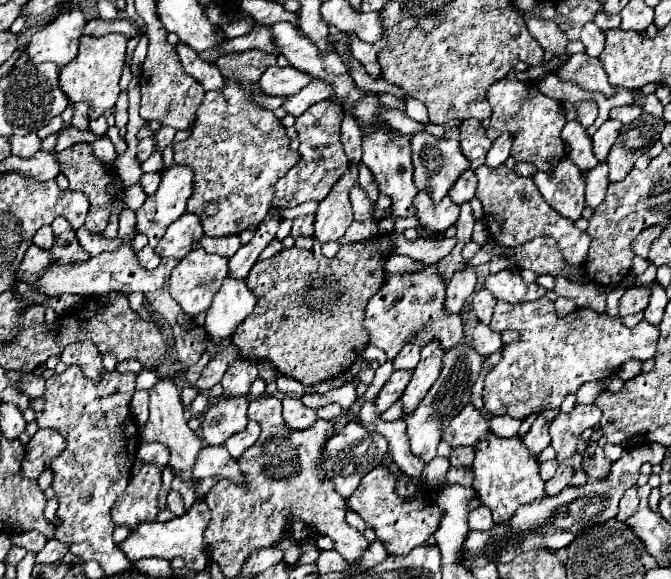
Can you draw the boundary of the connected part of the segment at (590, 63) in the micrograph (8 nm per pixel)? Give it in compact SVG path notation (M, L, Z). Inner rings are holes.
M586 52L568 56L568 60L554 74L558 74L558 78L564 82L572 82L572 84L580 86L582 90L590 90L590 92L600 90L606 96L616 90L614 86L608 84L608 76L606 76L600 60L588 56Z

